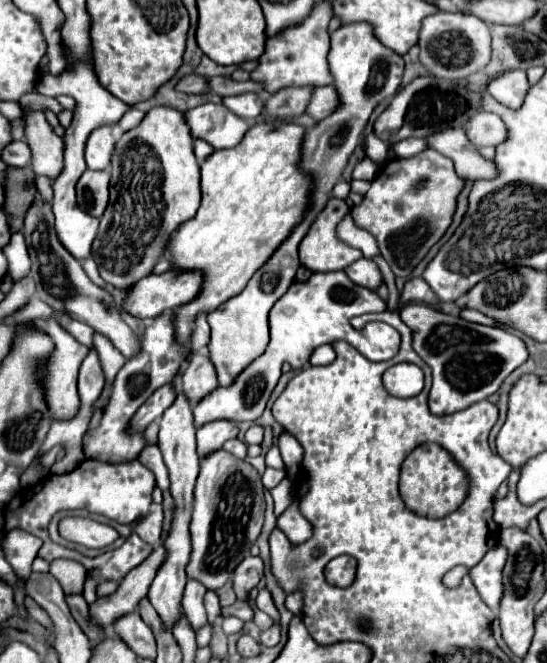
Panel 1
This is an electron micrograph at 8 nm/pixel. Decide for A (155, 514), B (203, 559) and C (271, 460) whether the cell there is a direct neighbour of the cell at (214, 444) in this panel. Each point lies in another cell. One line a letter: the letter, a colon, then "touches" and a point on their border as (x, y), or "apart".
A: apart
B: touches (212, 452)
C: apart

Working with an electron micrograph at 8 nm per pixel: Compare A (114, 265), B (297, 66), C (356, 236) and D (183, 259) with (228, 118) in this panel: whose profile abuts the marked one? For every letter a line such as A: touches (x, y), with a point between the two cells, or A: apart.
A: touches (188, 126)
B: apart
C: apart
D: touches (237, 143)

